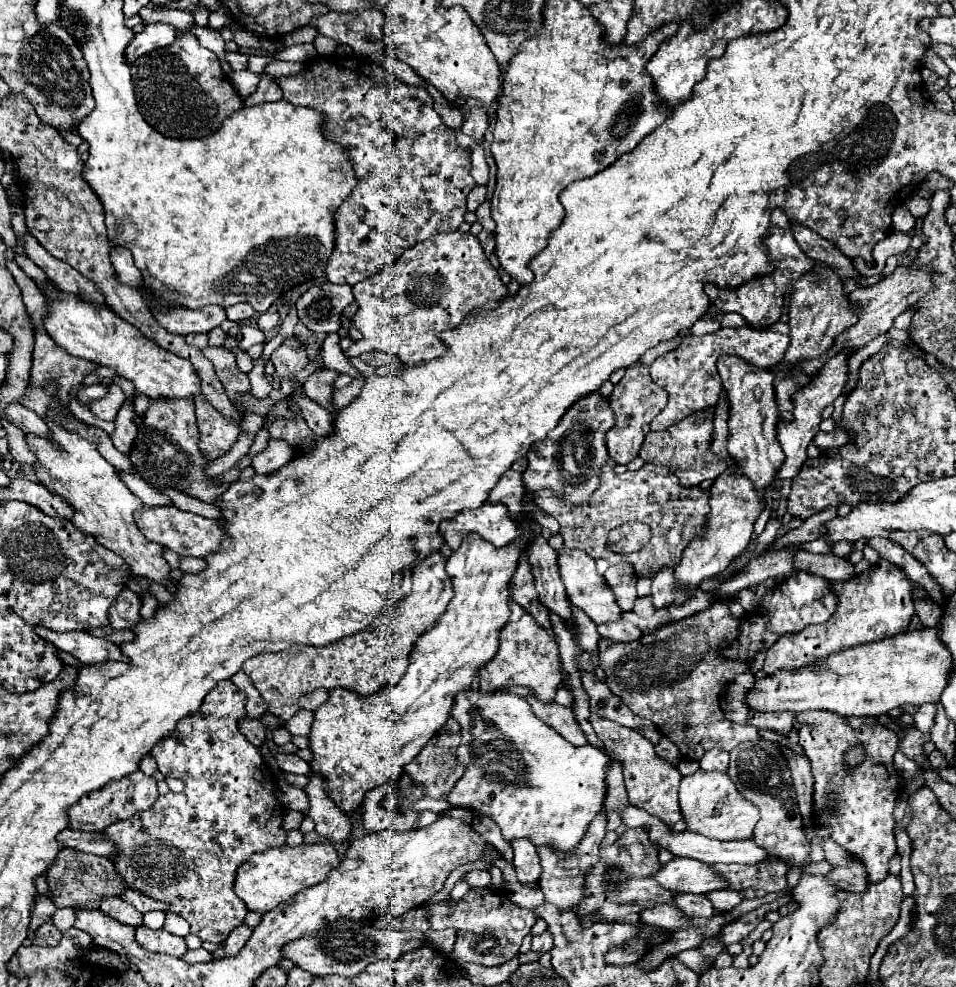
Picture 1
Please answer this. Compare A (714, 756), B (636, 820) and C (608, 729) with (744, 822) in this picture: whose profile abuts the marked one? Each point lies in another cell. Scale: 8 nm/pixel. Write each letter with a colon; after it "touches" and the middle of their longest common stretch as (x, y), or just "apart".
A: touches (712, 770)
B: touches (717, 838)
C: touches (679, 805)

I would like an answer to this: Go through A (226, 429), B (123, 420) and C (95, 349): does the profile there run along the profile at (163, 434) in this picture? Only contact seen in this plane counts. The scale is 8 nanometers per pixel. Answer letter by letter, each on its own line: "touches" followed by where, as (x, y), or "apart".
A: touches (197, 433)
B: touches (134, 441)
C: touches (173, 397)

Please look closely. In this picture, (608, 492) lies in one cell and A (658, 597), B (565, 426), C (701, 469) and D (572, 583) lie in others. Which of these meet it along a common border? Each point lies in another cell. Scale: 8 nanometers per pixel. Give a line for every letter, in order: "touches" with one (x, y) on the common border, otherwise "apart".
A: touches (662, 568)
B: touches (569, 499)
C: touches (673, 474)
D: touches (581, 550)

